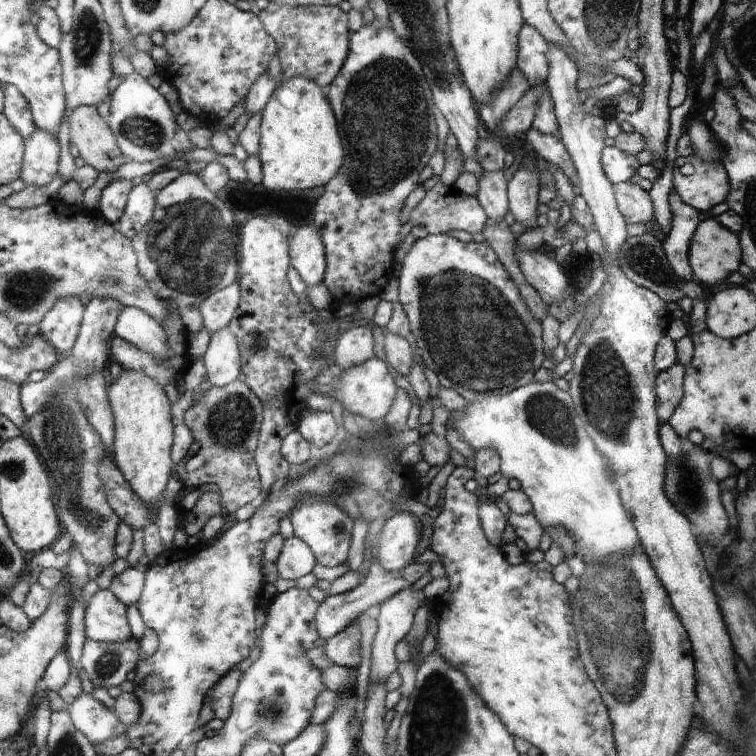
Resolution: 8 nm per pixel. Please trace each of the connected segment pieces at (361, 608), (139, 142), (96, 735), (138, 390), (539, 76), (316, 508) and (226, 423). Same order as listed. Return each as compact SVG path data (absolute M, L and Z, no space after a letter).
M377 560L371 565L367 576L356 586L356 588L341 593L340 595L331 595L330 597L320 597L321 604L316 616L317 630L326 641L345 630L352 622L373 606L380 605L389 600L399 591L408 589L418 581L429 569L430 564L407 565L401 572L385 572L378 564Z
M140 74L124 77L122 84L111 93L108 102L110 115L107 124L127 160L150 163L155 159L181 158L193 148L188 134L179 128L168 102Z
M80 691L75 702L69 707L71 722L74 727L92 744L100 746L111 741L116 735L119 719L116 714L99 701Z
M124 369L116 378L109 376L108 397L114 412L115 442L112 460L136 495L148 506L161 504L166 482L172 472L170 448L173 444L170 400L163 388L142 370Z
M527 23L519 31L519 51L517 67L527 78L529 84L545 84L547 79L548 42L543 38L538 29Z
M307 499L289 518L294 527L294 537L302 540L312 550L315 563L324 567L336 567L346 562L352 534L352 520L342 509L327 499Z
M239 379L234 380L231 384L224 387L213 387L206 392L204 399L200 403L194 404L183 417L185 426L190 430L193 437L193 442L190 448L188 448L188 453L184 456L184 459L176 466L176 475L182 482L183 486L186 487L186 482L190 484L214 484L218 488L219 496L223 501L224 511L226 517L232 517L239 508L246 506L249 503L255 503L258 496L262 493L261 490L261 479L257 472L257 465L254 463L255 451L257 448L259 431L261 423L263 422L263 405L257 398L256 394L247 386L246 382L241 382Z

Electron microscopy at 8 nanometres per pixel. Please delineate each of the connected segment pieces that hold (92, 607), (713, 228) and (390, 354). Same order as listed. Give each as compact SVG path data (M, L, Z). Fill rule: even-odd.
M99 589L85 608L85 636L98 643L124 643L130 639L126 608L109 589Z
M712 218L701 219L689 245L689 264L695 279L708 291L715 285L721 285L730 274L740 266L740 244L736 233L724 228Z
M382 327L384 336L384 360L398 371L399 375L407 377L414 364L414 354L410 341Z

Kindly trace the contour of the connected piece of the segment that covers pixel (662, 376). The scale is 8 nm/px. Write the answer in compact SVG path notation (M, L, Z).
M681 363L668 368L668 371L658 372L655 392L658 394L658 418L660 423L669 423L683 400L683 379L687 367Z

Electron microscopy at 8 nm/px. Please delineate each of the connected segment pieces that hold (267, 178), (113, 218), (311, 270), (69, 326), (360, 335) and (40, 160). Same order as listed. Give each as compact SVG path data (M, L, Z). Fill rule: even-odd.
M296 76L278 84L278 88L274 90L272 98L261 113L258 158L263 177L261 186L268 186L278 192L325 186L326 182L334 178L343 167L346 151L339 133L338 118L335 117L334 108L328 96L324 96L320 86L314 81Z
M120 175L110 182L101 193L98 207L100 216L114 225L126 211L127 200L133 188L130 178L122 178Z
M312 226L296 230L292 238L291 264L307 287L320 284L327 272L327 254L319 233Z
M65 299L44 316L39 330L42 331L44 340L66 356L78 340L82 316L85 316L85 311L80 299Z
M368 326L350 328L336 340L335 362L341 370L363 364L375 356L374 346L373 335Z
M40 128L27 140L21 177L27 187L47 186L57 176L60 150L57 136Z

